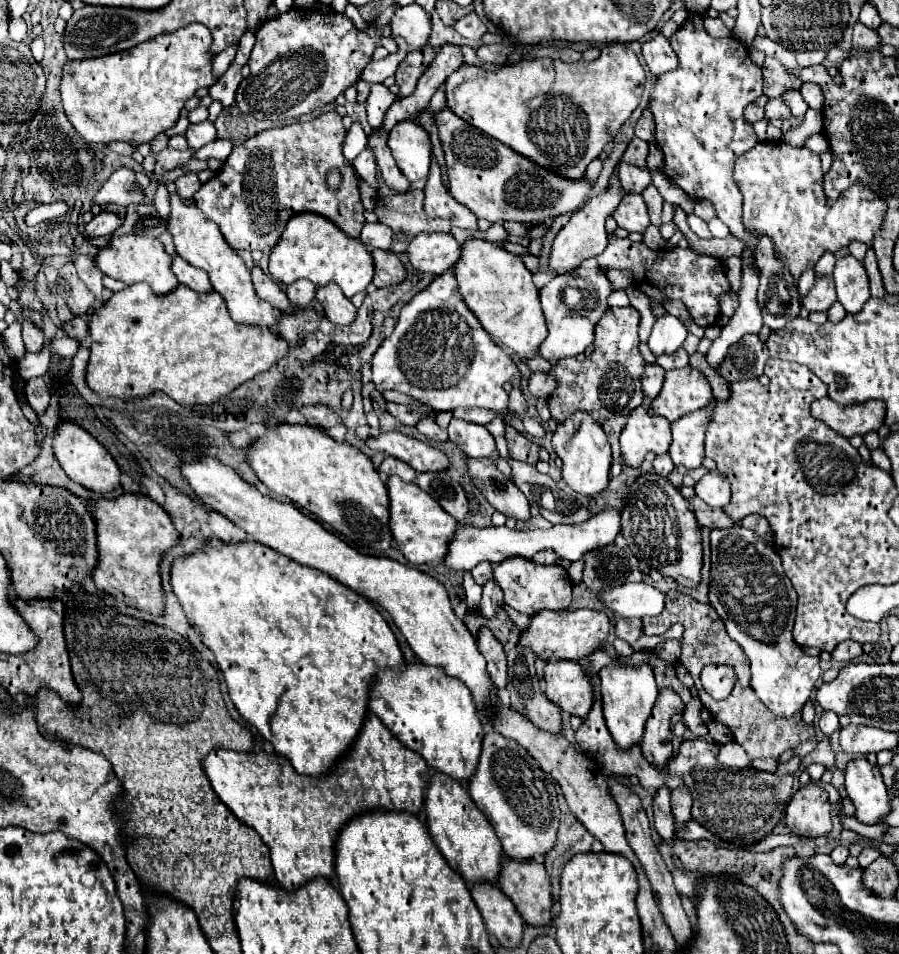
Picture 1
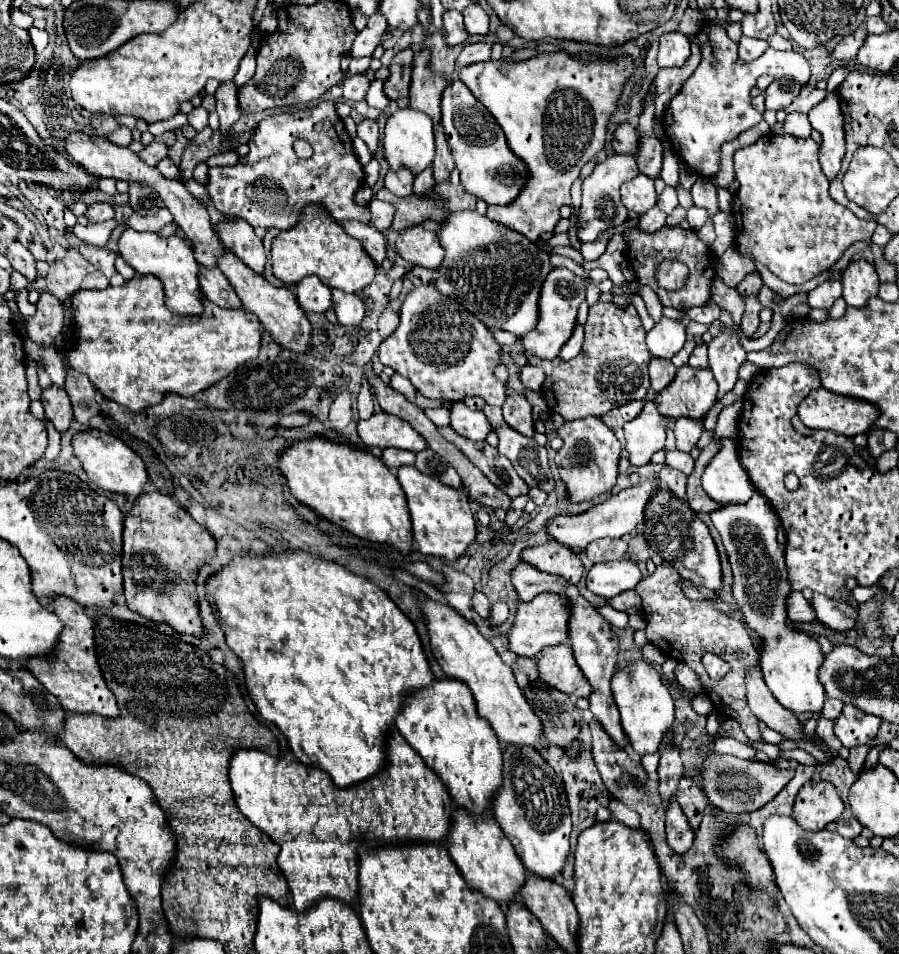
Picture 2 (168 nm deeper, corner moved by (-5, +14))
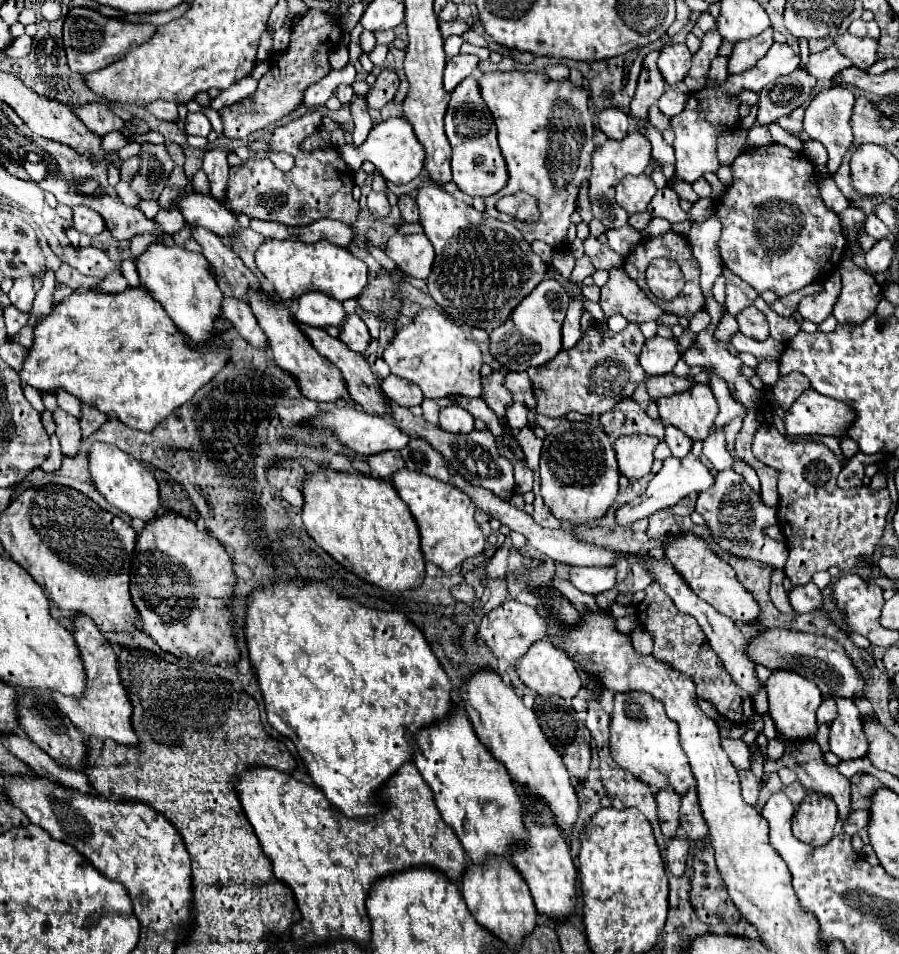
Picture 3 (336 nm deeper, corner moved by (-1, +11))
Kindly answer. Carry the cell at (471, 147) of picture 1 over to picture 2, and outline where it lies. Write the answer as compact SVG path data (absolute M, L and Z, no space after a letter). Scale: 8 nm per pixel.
M454 80L446 86L442 94L442 126L454 156L455 167L460 172L460 182L464 188L486 204L506 206L516 194L520 194L524 182L528 182L528 168L516 154L512 154L506 137L494 116L480 106L472 92L460 82Z

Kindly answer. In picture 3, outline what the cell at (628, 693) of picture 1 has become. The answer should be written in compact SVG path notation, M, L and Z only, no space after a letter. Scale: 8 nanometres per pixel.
M618 693L614 703L616 707L610 721L610 753L614 761L656 791L666 785L670 785L678 795L694 789L696 779L692 777L688 759L680 747L678 727L666 715L664 705L648 693Z

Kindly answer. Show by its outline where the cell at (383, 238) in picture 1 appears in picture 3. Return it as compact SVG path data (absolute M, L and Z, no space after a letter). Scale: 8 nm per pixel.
M370 191L370 195L368 195L368 209L370 209L370 213L372 213L376 219L384 219L384 217L390 213L388 197L386 197L384 193Z

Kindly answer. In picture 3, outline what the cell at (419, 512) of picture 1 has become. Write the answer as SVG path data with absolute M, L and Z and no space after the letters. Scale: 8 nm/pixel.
M406 467L394 473L392 485L398 491L400 499L408 505L410 513L414 515L418 523L420 539L422 539L422 553L426 561L434 563L444 573L448 573L454 567L462 565L466 559L476 557L484 551L486 541L478 523L474 521L476 505L464 491L456 489L456 485L432 479L424 473L416 473Z

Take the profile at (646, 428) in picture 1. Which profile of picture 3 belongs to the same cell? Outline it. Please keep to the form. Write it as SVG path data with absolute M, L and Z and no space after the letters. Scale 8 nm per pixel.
M626 435L618 437L614 451L618 457L618 467L624 477L636 481L650 473L654 461L654 447L658 445L656 437L648 435Z

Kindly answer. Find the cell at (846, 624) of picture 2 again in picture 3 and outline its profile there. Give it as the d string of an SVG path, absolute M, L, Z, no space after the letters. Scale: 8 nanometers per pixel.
M814 583L792 587L788 591L788 599L790 599L792 609L798 613L810 613L814 609L820 609L820 605L822 605L820 589Z

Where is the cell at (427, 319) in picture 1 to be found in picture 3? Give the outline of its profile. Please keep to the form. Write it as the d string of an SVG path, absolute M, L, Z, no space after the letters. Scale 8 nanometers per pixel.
M436 309L420 311L412 325L396 333L382 357L396 377L416 383L426 399L442 399L448 395L484 397L480 385L480 367L484 361L478 343L468 339L454 321Z

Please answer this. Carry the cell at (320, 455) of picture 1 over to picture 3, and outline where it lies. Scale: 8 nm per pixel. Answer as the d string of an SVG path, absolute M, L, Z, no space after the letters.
M318 469L316 473L308 473L302 493L306 501L302 509L306 533L344 569L352 571L362 581L386 591L408 591L422 585L426 573L424 557L420 551L418 525L410 509L404 505L404 501L400 501L396 489L390 483L362 473L338 473L334 469Z

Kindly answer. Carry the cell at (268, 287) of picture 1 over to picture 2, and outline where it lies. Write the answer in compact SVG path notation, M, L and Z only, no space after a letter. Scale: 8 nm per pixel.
M226 218L226 222L218 224L218 232L220 232L220 240L224 242L224 246L232 248L232 252L244 264L248 264L256 274L264 272L264 266L266 266L264 246L262 246L262 240L256 238L248 222Z

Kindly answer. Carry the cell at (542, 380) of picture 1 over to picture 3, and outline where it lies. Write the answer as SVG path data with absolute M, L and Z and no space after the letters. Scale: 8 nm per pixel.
M524 371L508 373L508 375L506 375L506 379L504 379L504 385L506 385L506 389L508 389L514 397L520 397L522 393L526 393L526 391L530 389L528 373L524 373Z

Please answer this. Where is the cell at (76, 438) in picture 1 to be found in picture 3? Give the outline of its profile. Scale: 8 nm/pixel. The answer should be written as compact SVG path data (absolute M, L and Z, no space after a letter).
M94 443L90 451L90 475L94 479L96 489L106 497L110 505L114 505L130 517L138 517L144 523L156 519L160 507L158 483L154 479L154 473L148 471L140 461L132 459L128 453L120 451L114 445Z

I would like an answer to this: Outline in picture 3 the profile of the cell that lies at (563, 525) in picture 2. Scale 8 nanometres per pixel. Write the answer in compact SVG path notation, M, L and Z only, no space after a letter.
M688 453L686 457L678 459L678 457L668 457L662 465L662 469L652 477L646 493L642 493L638 499L634 499L632 503L628 505L622 505L618 511L616 511L616 521L620 525L628 525L628 523L636 523L644 517L650 517L654 511L658 509L666 509L666 507L672 507L676 505L680 499L684 499L686 495L690 493L702 493L704 489L710 489L714 485L714 475L702 465L702 461Z

